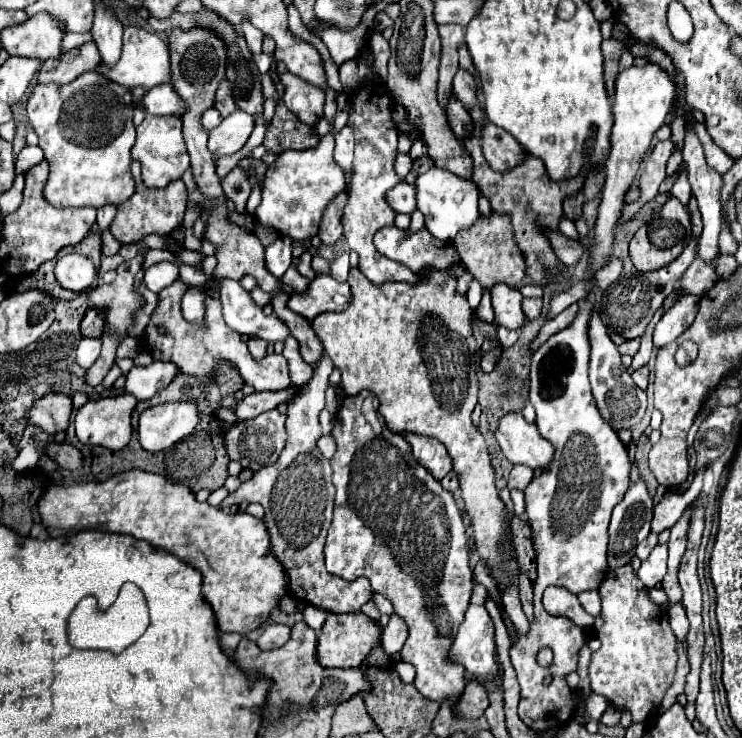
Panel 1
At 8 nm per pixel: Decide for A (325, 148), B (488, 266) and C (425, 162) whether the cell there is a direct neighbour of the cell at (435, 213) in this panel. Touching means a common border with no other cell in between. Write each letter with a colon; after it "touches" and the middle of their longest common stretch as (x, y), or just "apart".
A: apart
B: touches (466, 229)
C: touches (421, 174)

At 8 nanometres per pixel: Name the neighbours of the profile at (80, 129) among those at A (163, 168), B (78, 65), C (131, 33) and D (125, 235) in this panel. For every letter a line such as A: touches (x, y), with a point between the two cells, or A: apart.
A: touches (133, 144)
B: touches (67, 82)
C: touches (113, 80)
D: touches (134, 183)

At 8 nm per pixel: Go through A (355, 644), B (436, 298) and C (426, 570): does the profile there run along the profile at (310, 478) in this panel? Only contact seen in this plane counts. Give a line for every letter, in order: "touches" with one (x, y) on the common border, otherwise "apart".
A: touches (344, 613)
B: touches (330, 358)
C: touches (333, 501)

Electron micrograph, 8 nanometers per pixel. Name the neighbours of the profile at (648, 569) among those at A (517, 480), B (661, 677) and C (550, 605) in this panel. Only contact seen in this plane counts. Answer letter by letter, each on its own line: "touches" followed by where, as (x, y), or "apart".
A: apart
B: touches (641, 580)
C: apart

